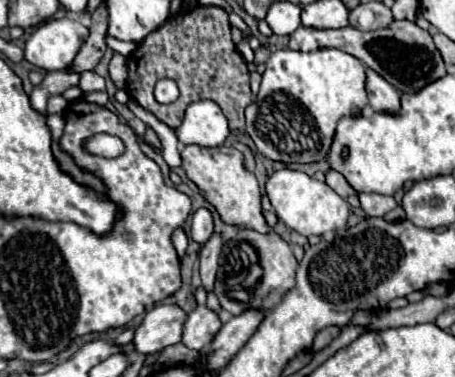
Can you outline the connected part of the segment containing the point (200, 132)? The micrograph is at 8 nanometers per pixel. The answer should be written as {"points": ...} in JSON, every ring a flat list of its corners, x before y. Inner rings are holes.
{"points":[[200,100,186,108,182,124,176,128,180,144,220,146,230,134,222,110,212,100]]}

